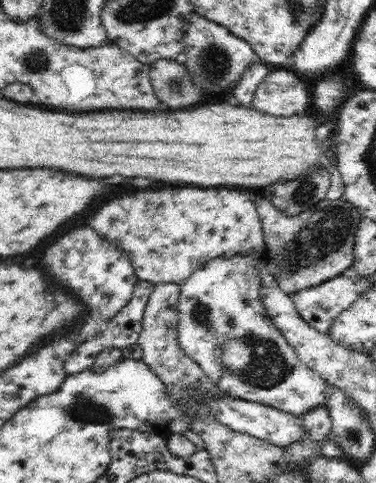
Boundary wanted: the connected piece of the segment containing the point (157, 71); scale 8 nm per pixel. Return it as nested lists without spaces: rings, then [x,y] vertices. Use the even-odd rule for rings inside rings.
[[[169,59],[155,61],[150,68],[150,80],[155,88],[157,98],[161,102],[165,102],[171,110],[193,106],[193,104],[199,104],[203,100],[203,92],[197,88],[194,79],[183,63]]]

